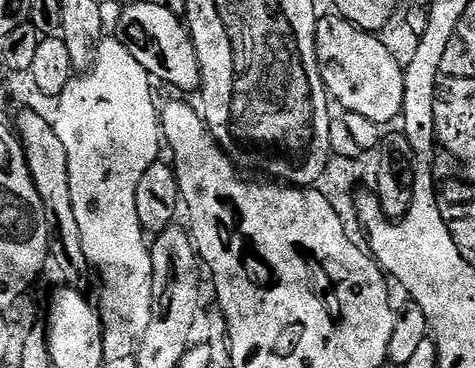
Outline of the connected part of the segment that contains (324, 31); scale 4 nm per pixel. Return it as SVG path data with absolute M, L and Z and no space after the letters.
M323 16L316 31L316 55L327 94L348 112L378 125L403 116L406 70L400 58L388 51L381 36L365 33L343 17Z

